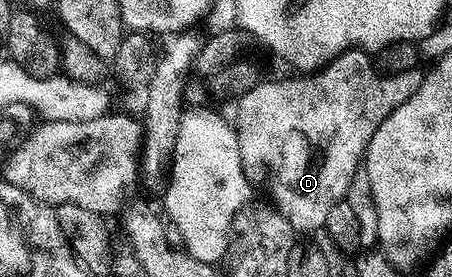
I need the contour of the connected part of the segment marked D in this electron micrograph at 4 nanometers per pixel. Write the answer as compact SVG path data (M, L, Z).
M347 49L328 65L306 75L291 75L295 77L287 77L284 81L260 80L237 101L239 154L247 182L256 190L267 189L270 204L300 234L311 235L322 230L329 219L329 211L346 198L349 183L353 183L353 175L361 168L377 127L421 87L423 75L424 70L418 68L384 77L367 51Z

